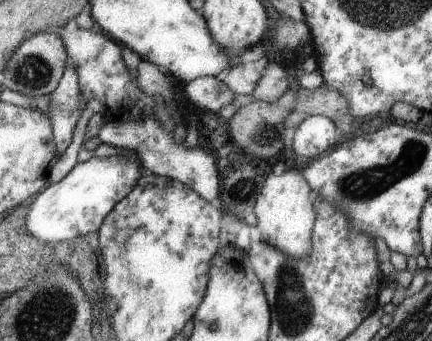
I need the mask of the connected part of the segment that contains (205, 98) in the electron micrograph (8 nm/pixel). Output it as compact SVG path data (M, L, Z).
M215 77L195 78L186 85L183 92L194 108L214 114L218 114L222 106L232 103L236 95L226 83L216 80Z

